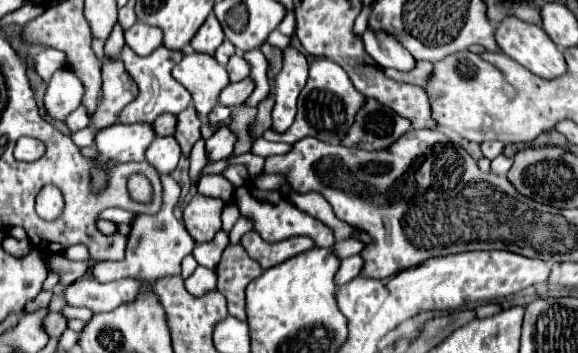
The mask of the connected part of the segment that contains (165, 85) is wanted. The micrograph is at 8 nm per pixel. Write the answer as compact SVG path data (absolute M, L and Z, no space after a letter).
M123 46L121 50L121 60L125 64L127 74L133 78L133 82L139 88L139 94L133 102L129 102L125 106L125 110L119 116L121 124L135 124L135 122L153 122L159 114L163 112L171 112L171 114L179 114L183 112L189 104L191 104L191 94L171 76L171 68L181 62L185 54L181 50L169 50L165 46L159 46L153 54L149 56L139 56L135 54L129 46Z

